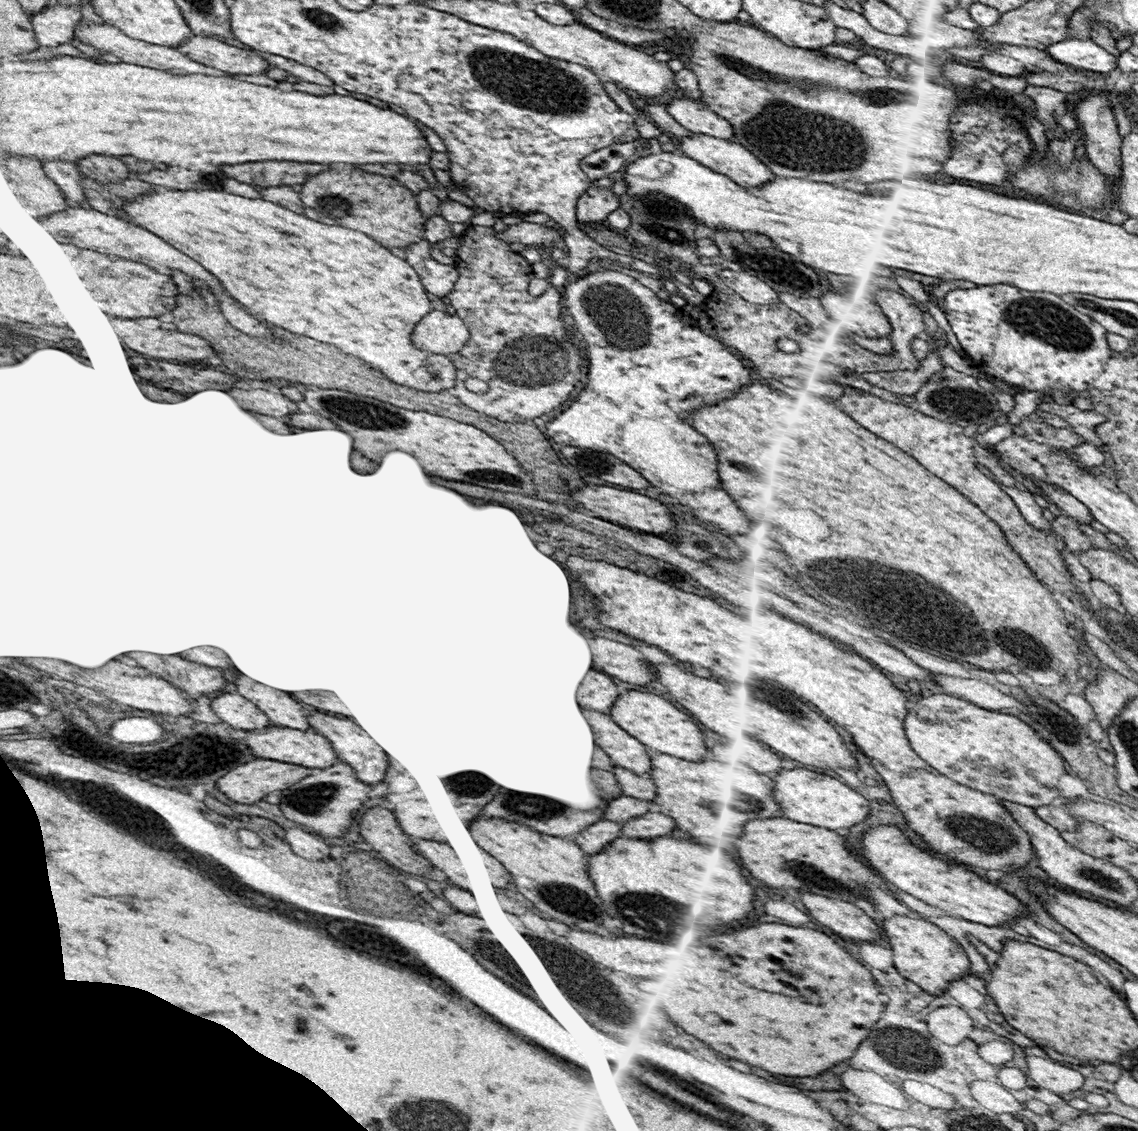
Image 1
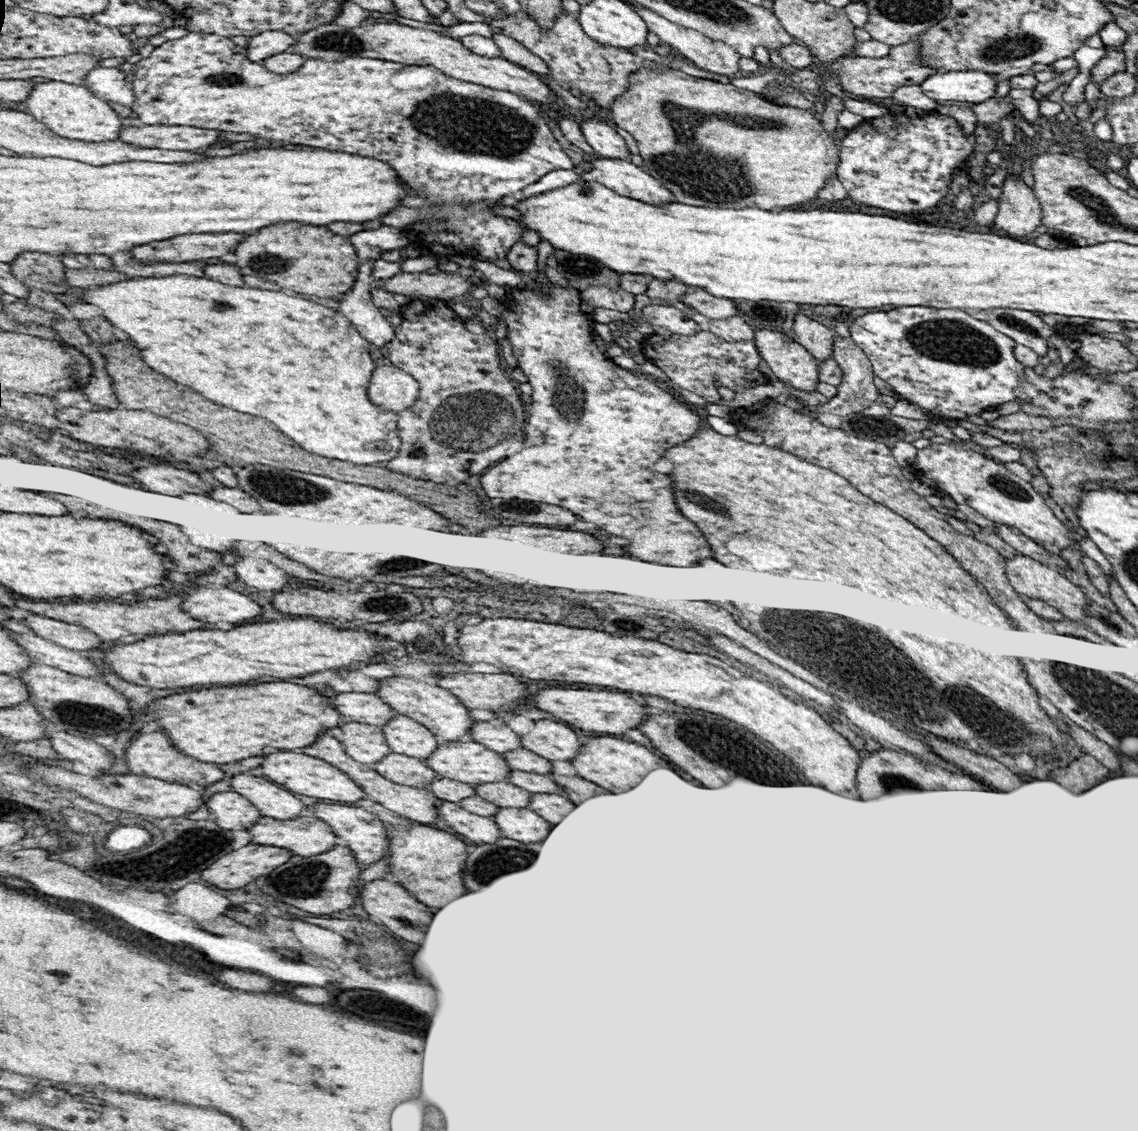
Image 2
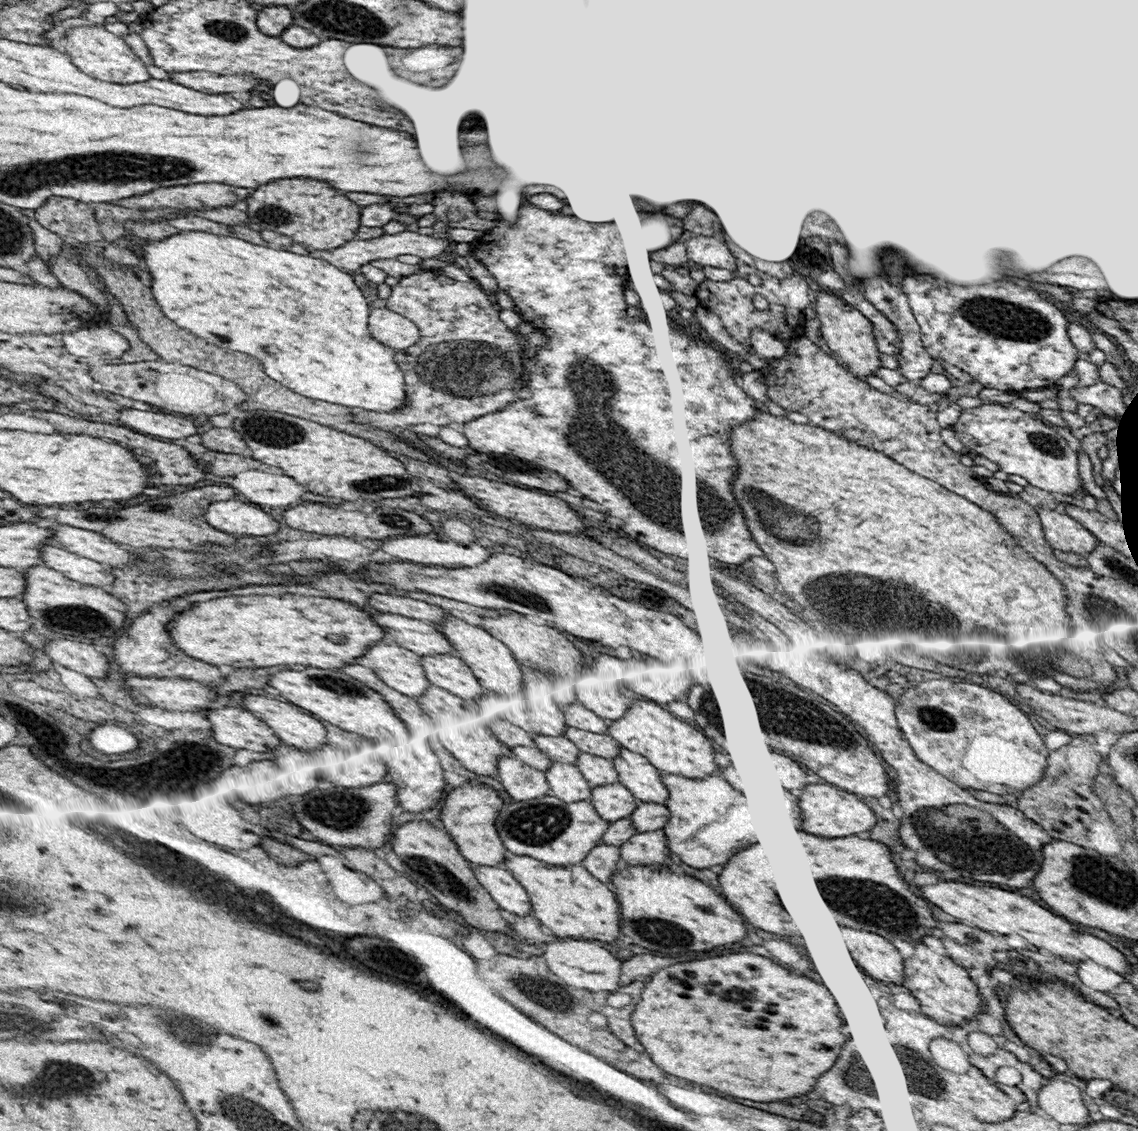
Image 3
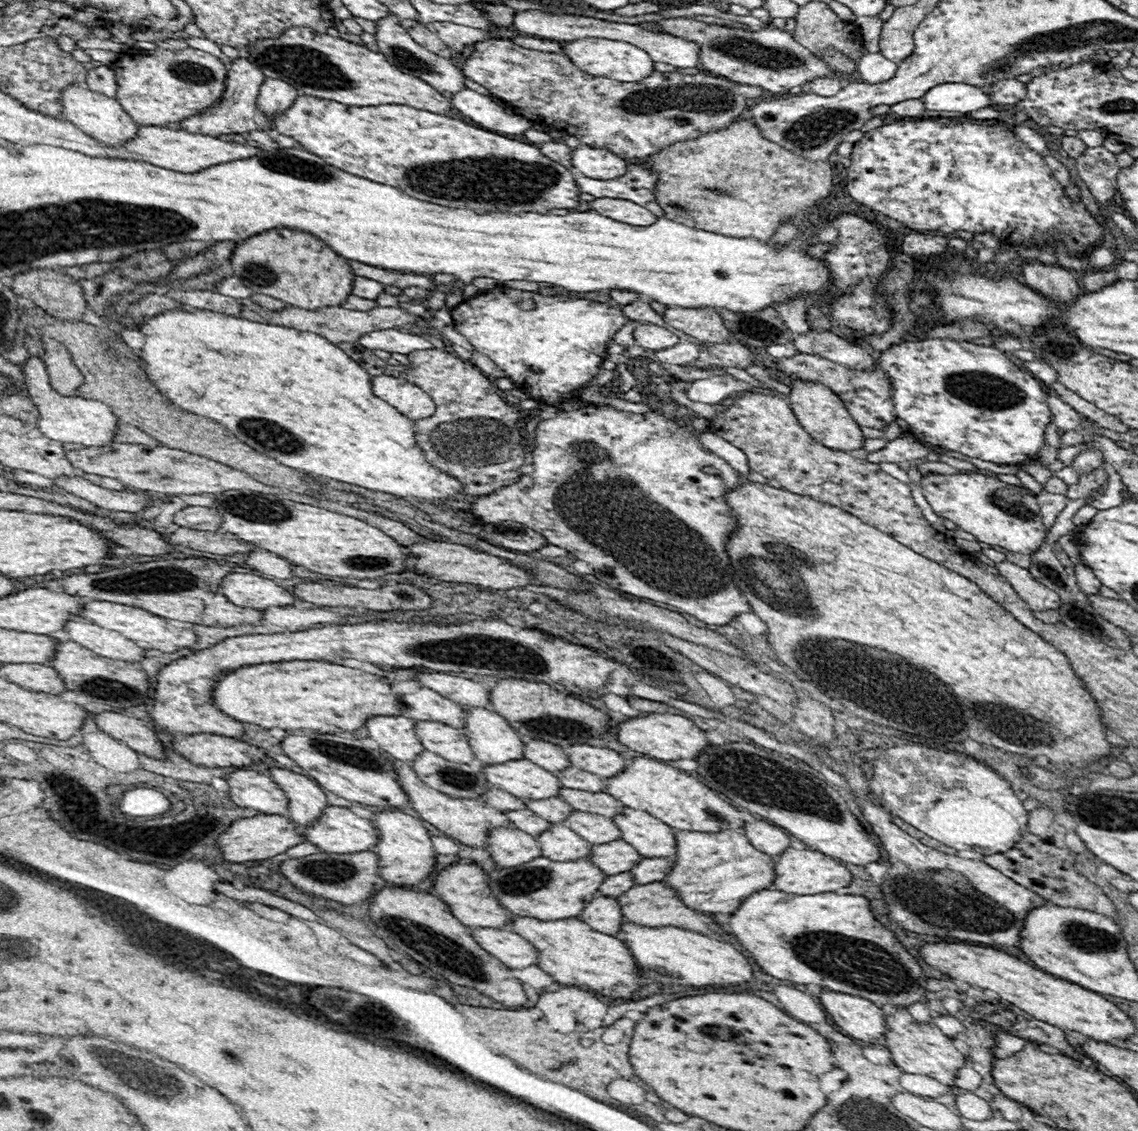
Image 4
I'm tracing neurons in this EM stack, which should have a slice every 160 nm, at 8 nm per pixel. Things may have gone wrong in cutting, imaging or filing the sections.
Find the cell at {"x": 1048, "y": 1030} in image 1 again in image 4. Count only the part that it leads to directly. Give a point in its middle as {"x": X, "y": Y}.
{"x": 1082, "y": 1102}

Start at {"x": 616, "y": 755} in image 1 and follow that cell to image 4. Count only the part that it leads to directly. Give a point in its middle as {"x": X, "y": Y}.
{"x": 654, "y": 839}

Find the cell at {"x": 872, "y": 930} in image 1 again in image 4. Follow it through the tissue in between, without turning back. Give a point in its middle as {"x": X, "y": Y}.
{"x": 863, "y": 1019}

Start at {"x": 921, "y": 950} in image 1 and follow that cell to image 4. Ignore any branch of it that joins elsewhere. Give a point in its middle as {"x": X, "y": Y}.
{"x": 918, "y": 1047}

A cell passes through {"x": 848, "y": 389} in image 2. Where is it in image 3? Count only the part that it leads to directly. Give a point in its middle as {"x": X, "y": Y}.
{"x": 914, "y": 361}

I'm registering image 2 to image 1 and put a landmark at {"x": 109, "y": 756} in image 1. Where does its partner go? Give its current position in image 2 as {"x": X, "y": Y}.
{"x": 91, "y": 862}

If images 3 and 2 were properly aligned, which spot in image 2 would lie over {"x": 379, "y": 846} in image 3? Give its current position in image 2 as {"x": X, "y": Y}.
{"x": 357, "y": 908}

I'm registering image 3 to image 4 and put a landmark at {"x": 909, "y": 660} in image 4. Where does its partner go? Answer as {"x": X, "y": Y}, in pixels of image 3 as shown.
{"x": 930, "y": 598}

